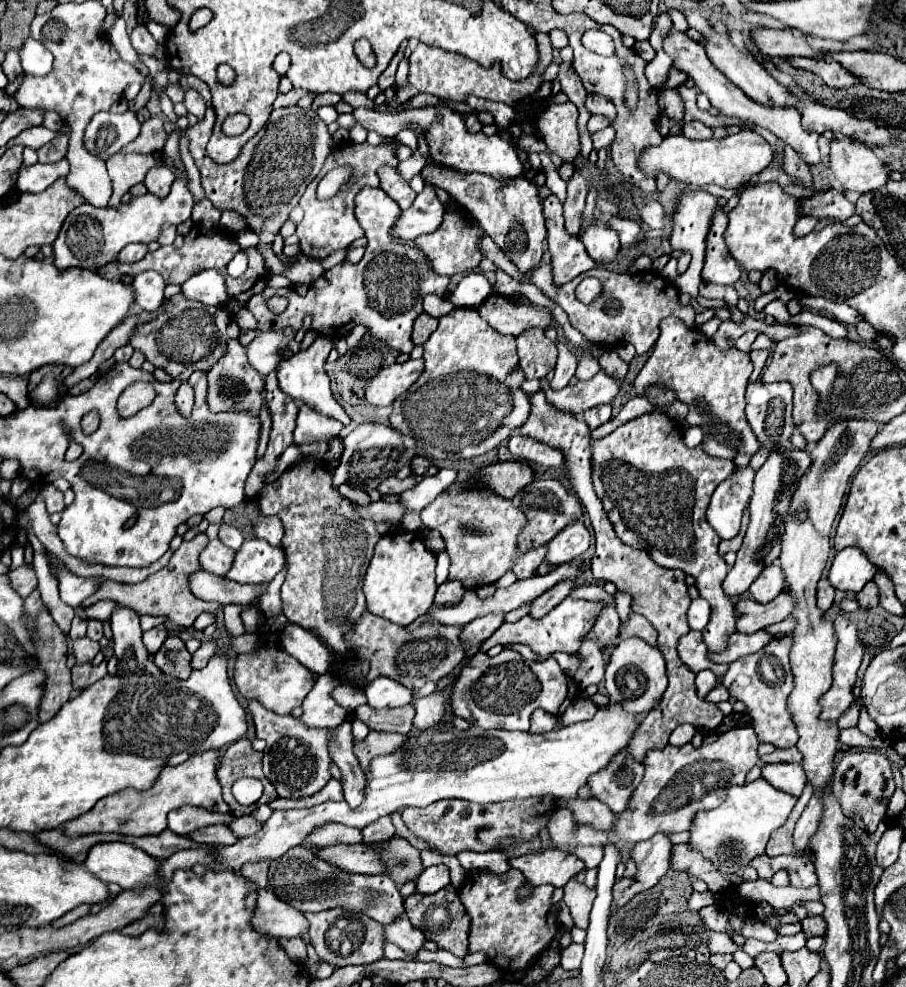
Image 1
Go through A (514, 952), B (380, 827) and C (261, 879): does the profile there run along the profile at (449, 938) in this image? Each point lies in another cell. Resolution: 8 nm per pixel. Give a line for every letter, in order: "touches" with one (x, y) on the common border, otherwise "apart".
A: touches (469, 917)
B: apart
C: apart

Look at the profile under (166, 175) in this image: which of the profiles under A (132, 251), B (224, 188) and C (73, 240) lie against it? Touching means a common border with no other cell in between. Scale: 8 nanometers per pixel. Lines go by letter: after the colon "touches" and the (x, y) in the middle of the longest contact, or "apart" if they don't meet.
A: apart
B: apart
C: touches (169, 190)

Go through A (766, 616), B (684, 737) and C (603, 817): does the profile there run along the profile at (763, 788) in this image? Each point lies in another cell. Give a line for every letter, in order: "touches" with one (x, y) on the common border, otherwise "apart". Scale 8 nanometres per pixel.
A: apart
B: apart
C: apart

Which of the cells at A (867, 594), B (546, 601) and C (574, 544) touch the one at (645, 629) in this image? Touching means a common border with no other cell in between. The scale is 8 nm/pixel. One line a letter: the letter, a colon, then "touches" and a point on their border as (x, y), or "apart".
A: apart
B: apart
C: apart

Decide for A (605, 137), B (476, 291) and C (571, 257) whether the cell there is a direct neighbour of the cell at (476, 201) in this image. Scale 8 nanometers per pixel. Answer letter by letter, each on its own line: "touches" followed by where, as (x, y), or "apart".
A: apart
B: apart
C: touches (544, 223)

